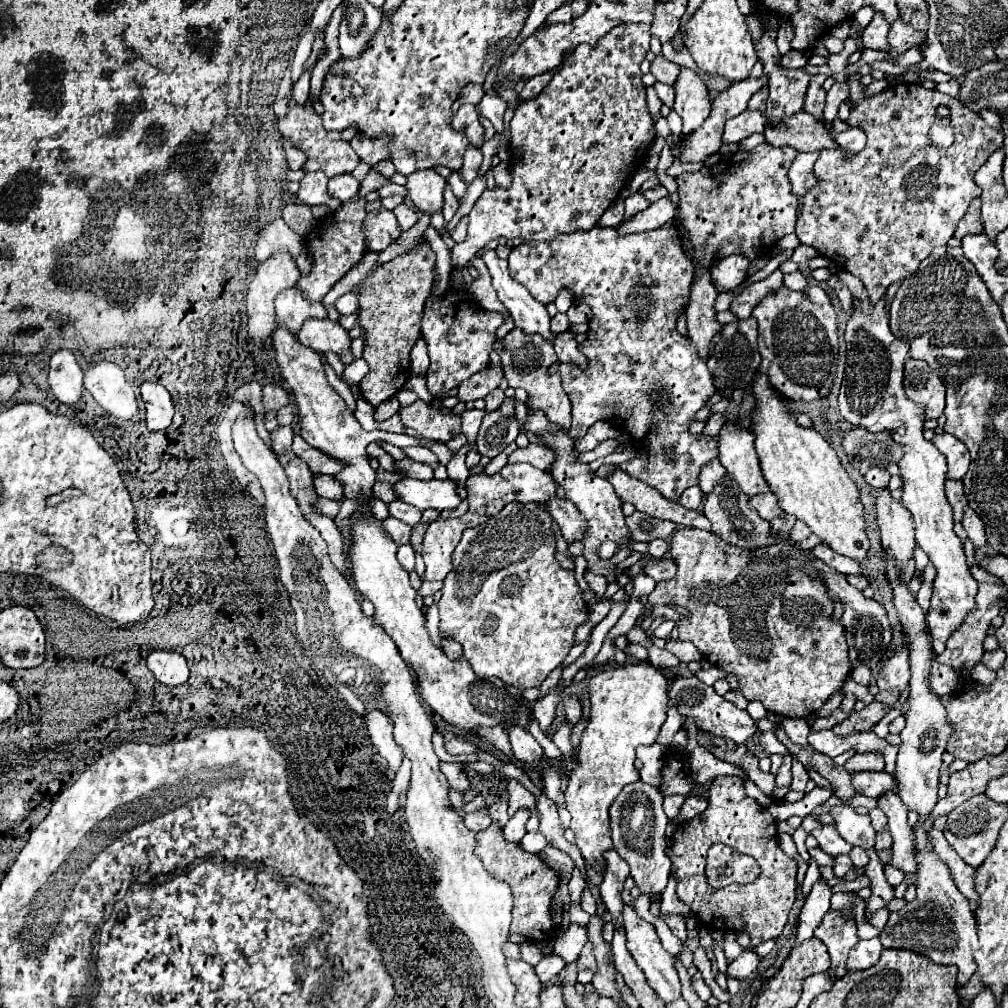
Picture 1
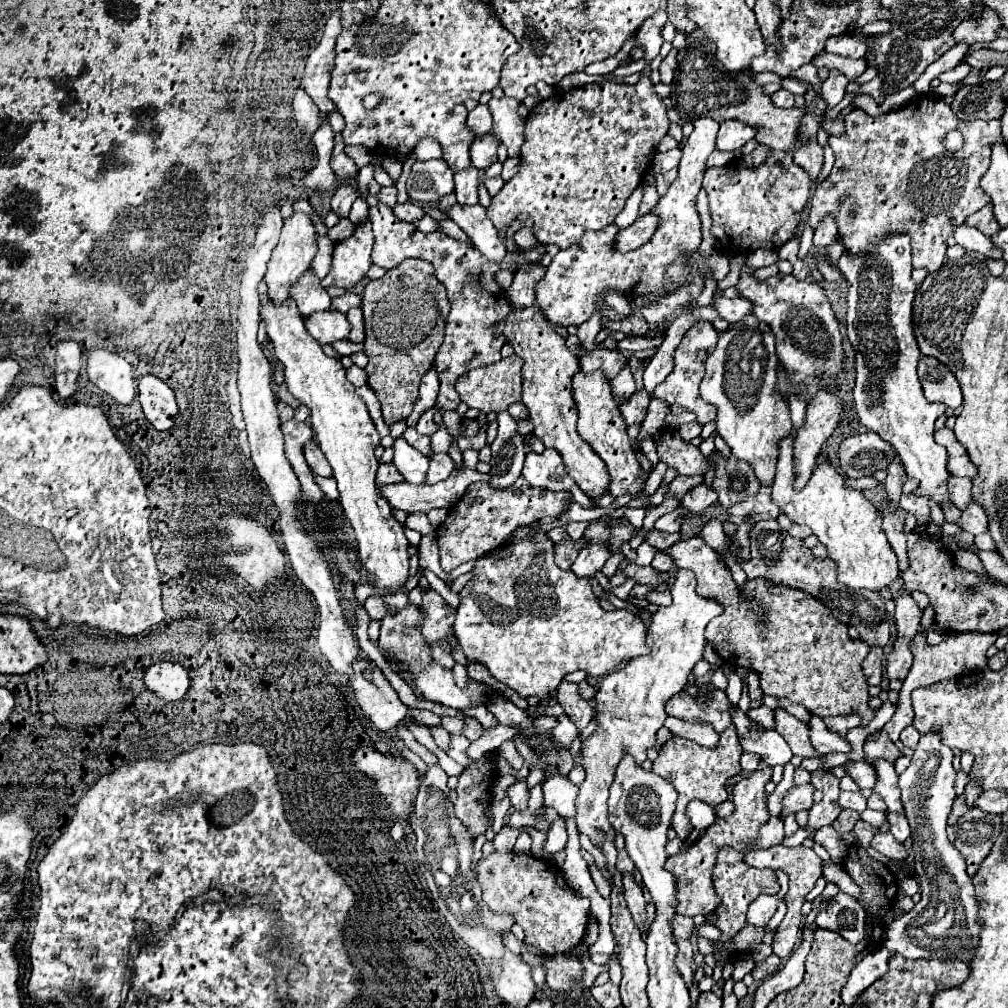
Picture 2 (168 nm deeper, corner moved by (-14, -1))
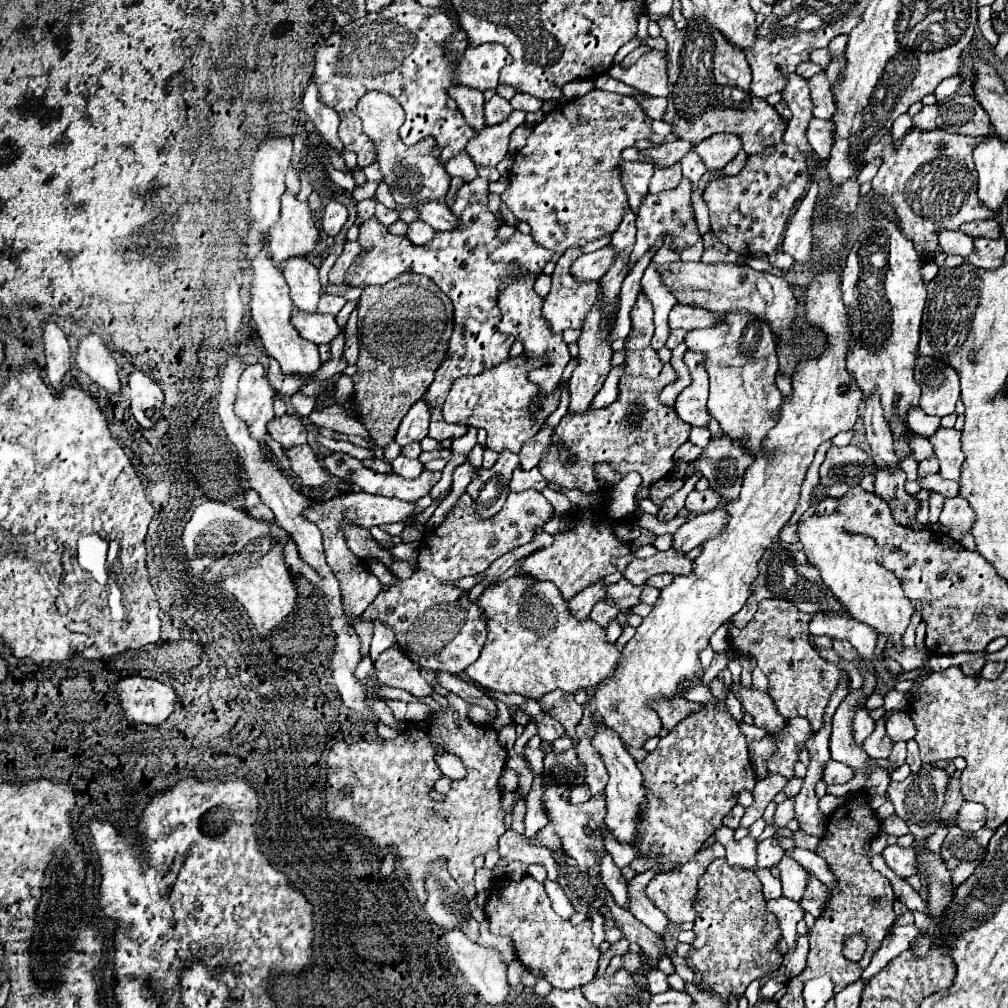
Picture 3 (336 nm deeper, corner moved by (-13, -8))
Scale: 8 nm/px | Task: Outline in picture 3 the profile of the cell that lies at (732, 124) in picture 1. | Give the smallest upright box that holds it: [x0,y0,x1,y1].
[693,134,741,170]

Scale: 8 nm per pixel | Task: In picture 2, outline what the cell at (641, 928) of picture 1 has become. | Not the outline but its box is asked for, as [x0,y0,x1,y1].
[622,875,646,929]

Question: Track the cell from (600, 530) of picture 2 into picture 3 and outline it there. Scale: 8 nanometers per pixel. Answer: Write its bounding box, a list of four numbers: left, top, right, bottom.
[569,580,605,622]

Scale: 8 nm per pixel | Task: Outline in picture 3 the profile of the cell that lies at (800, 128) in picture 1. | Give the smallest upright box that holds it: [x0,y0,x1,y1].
[657,16,785,154]

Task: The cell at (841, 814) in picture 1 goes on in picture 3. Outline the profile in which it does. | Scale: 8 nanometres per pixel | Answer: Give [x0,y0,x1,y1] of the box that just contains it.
[883,846,917,878]

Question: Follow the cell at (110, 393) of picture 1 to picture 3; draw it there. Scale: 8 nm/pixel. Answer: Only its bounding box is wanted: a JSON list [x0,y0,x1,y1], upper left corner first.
[75,334,121,394]

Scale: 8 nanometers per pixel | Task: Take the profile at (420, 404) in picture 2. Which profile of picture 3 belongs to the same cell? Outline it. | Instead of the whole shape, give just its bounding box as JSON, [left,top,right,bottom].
[393,400,429,448]

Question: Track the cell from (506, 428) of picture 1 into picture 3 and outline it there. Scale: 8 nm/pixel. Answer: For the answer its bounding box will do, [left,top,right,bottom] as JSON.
[467,450,519,520]

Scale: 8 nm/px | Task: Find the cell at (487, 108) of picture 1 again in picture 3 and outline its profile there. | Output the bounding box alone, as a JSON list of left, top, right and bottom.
[483,94,513,124]

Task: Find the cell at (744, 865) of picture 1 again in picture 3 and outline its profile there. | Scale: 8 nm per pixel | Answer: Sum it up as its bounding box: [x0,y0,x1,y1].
[687,858,783,1006]

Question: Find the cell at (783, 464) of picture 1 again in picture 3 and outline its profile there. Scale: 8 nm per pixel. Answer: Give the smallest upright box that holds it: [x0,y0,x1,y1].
[799,512,915,650]

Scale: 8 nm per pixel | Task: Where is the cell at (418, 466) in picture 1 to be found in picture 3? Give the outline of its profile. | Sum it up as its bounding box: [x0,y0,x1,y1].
[391,456,423,478]

